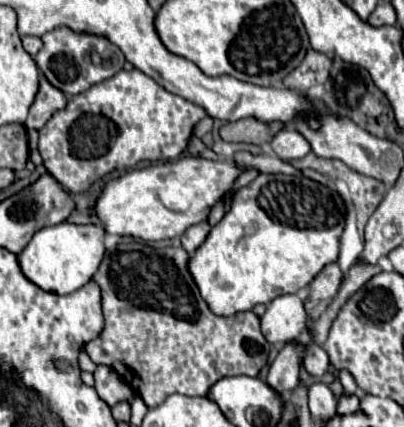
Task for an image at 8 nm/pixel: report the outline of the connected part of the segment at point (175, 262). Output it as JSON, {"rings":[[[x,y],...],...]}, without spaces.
{"rings":[[[134,240],[134,242],[120,242],[116,246],[114,252],[106,252],[104,254],[104,260],[98,268],[98,272],[94,274],[94,280],[100,284],[102,288],[102,312],[104,312],[104,318],[106,318],[106,326],[104,326],[104,332],[88,342],[84,346],[86,354],[92,358],[94,364],[104,364],[112,370],[116,370],[116,374],[120,374],[130,386],[132,390],[138,392],[138,384],[140,384],[140,396],[144,400],[144,404],[148,408],[152,406],[160,406],[160,402],[164,402],[164,398],[168,398],[170,394],[184,394],[184,396],[208,396],[208,390],[220,380],[220,378],[228,378],[228,376],[258,376],[260,370],[266,366],[268,362],[268,356],[270,356],[270,348],[272,344],[264,338],[262,330],[260,330],[260,320],[254,312],[240,312],[240,314],[234,314],[234,316],[216,316],[212,314],[212,310],[208,310],[208,304],[204,302],[204,298],[200,298],[200,290],[196,286],[196,282],[192,282],[192,274],[188,274],[188,252],[184,248],[152,248],[148,246],[146,242],[142,240]]]}

